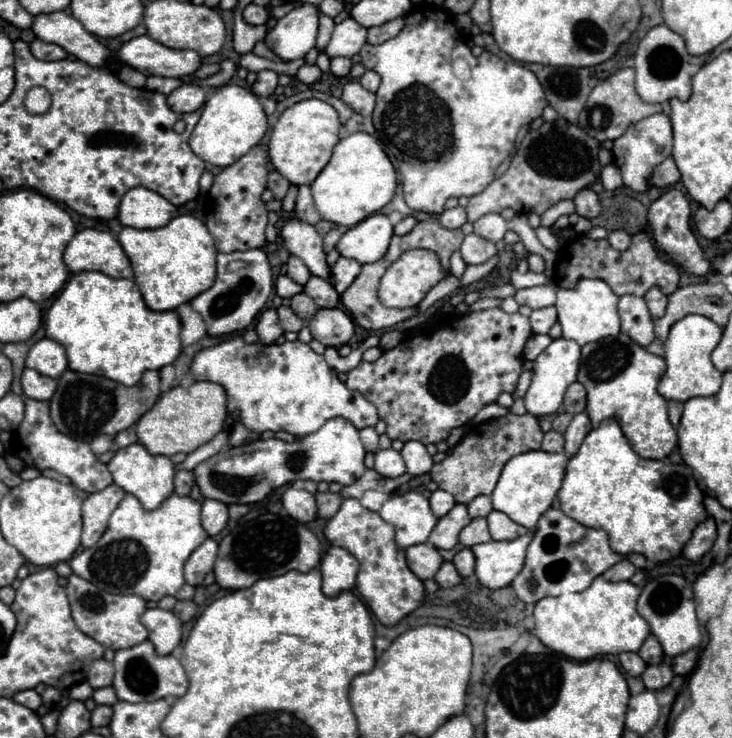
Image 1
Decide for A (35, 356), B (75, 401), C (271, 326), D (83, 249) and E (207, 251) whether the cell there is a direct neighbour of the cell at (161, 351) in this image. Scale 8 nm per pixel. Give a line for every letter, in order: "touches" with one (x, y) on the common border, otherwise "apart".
A: touches (59, 344)
B: touches (110, 378)
C: apart
D: touches (102, 272)
E: touches (145, 301)

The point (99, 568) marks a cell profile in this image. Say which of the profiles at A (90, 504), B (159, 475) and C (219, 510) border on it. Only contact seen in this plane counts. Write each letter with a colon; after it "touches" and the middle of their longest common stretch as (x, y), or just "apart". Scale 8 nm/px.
A: touches (107, 524)
B: touches (143, 505)
C: touches (200, 520)

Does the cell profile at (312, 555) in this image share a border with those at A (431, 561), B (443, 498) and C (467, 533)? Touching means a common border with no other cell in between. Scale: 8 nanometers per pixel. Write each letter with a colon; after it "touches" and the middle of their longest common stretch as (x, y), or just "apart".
A: apart
B: apart
C: apart

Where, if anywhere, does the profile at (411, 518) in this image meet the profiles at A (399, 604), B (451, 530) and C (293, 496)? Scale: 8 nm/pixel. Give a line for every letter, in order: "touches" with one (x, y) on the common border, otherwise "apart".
A: touches (394, 531)
B: touches (432, 530)
C: apart

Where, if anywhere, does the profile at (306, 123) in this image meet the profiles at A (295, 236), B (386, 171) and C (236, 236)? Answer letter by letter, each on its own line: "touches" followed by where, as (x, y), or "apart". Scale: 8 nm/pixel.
A: apart
B: touches (327, 161)
C: touches (267, 155)

